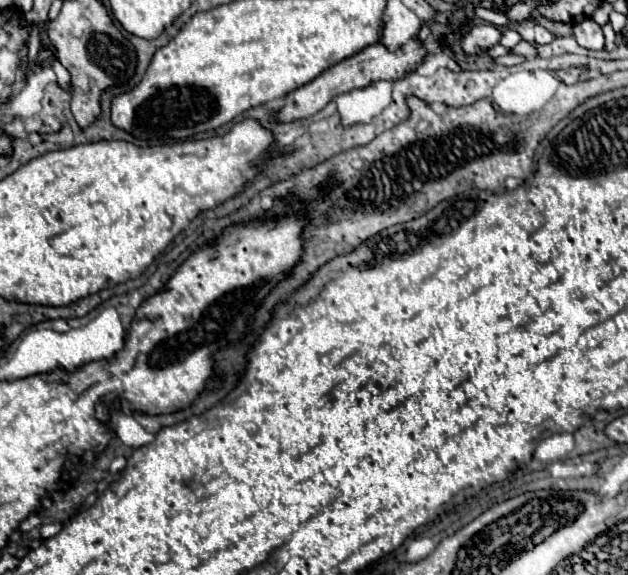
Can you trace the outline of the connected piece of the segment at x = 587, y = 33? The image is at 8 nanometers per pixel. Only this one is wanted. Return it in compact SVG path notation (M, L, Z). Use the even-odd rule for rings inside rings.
M586 17L582 23L574 25L574 37L586 49L602 49L604 47L602 27L592 17Z

